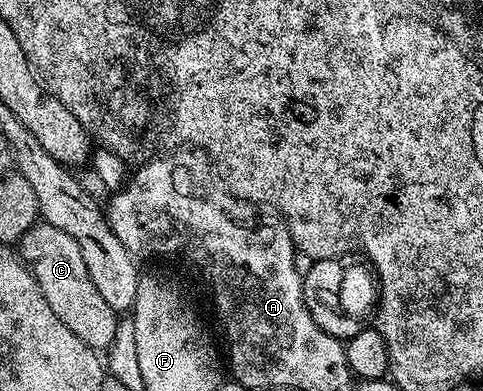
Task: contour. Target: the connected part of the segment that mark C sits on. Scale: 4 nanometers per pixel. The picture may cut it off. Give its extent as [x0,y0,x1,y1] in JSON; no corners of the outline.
[17,220,121,352]

